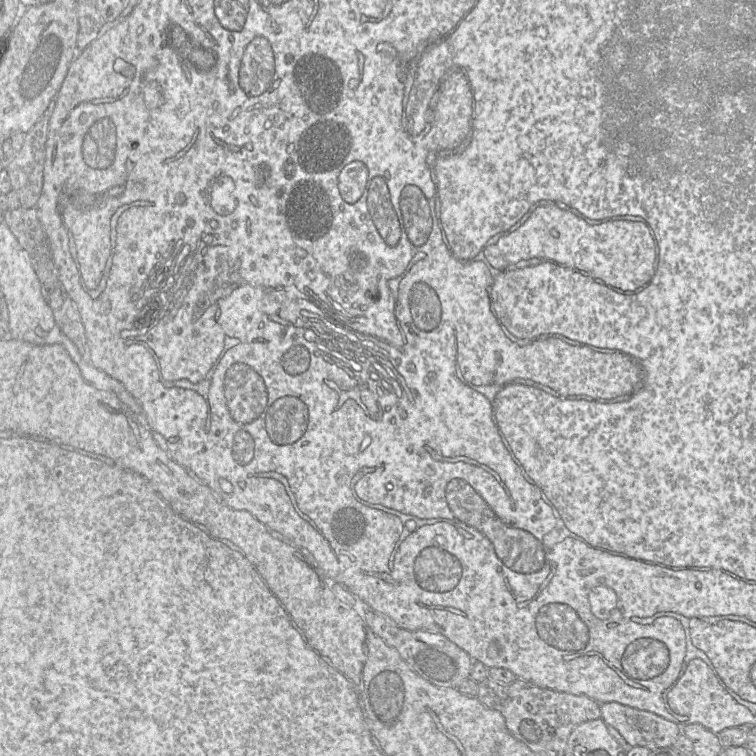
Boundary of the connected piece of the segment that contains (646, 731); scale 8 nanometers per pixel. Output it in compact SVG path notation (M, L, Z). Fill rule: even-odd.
M618 702L600 706L601 719L617 729L630 746L649 750L672 746L682 731L677 724L650 711L639 710Z

